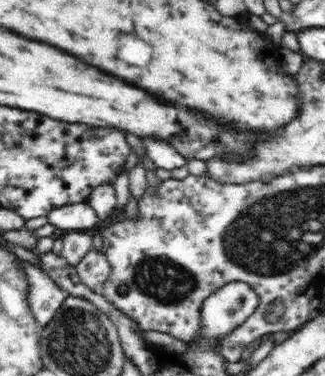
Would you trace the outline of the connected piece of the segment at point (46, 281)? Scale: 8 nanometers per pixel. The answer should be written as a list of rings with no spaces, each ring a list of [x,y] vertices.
[[[16,257],[16,261],[23,265],[27,282],[29,282],[28,304],[39,327],[45,327],[55,317],[62,301],[69,296],[60,289],[39,267],[31,265]]]

